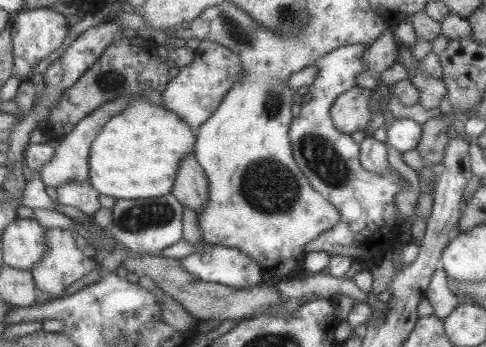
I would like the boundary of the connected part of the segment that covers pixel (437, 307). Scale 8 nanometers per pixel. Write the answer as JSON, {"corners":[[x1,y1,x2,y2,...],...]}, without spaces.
{"corners":[[442,267,436,268,424,291,425,298,433,309,432,314,441,319,459,303,455,294,449,289,447,281,447,275]]}

